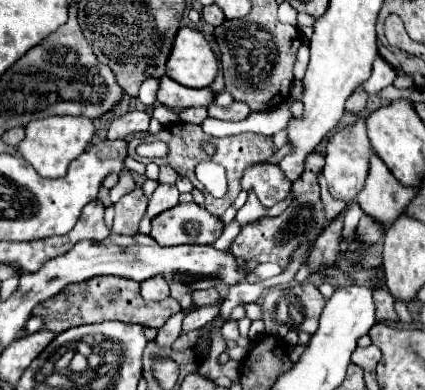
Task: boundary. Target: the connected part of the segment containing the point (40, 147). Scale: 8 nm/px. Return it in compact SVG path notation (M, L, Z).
M45 117L45 119L35 119L25 127L27 135L17 147L21 157L29 161L35 171L41 177L63 177L67 173L67 167L73 159L77 159L91 143L93 139L93 121L87 117Z

